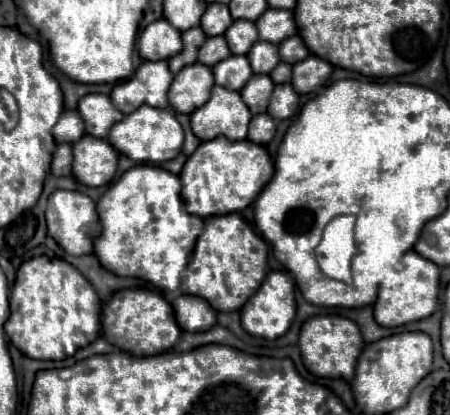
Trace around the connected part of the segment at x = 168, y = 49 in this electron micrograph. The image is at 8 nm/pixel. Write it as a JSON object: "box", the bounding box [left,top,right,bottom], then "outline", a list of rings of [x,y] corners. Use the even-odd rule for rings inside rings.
{"box":[139,18,181,60],"outline":[[[165,18],[149,24],[139,36],[139,54],[143,60],[169,60],[179,54],[181,48],[181,32],[175,30]]]}

